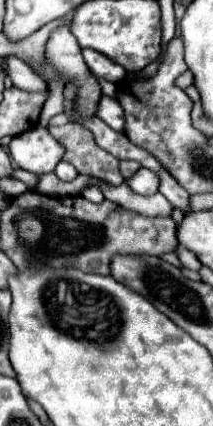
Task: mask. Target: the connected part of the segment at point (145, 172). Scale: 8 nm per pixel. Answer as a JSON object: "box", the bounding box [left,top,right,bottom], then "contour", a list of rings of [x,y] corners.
{"box":[127,169,159,195],"contour":[[[139,169],[127,183],[139,195],[153,195],[159,191],[159,175],[151,169]]]}

